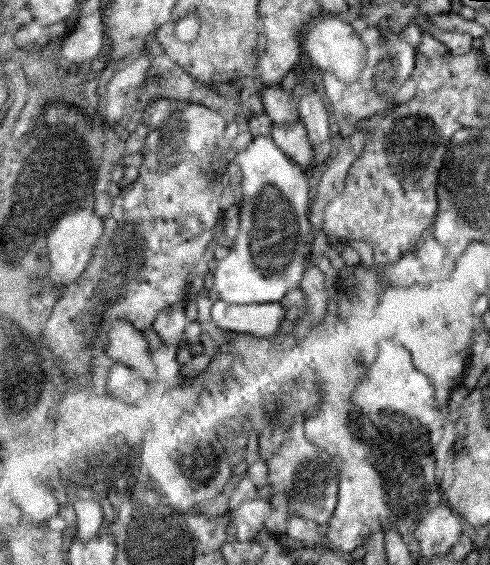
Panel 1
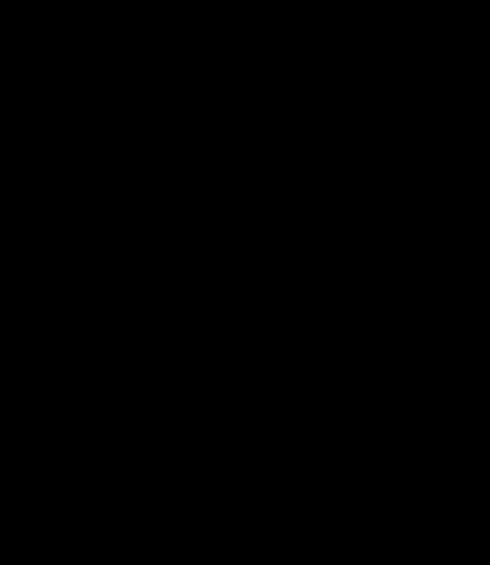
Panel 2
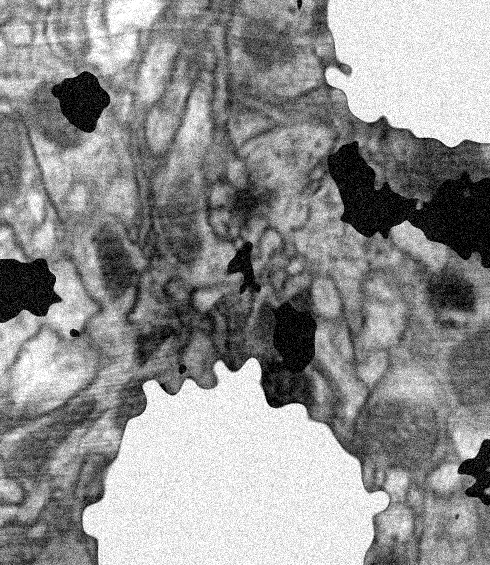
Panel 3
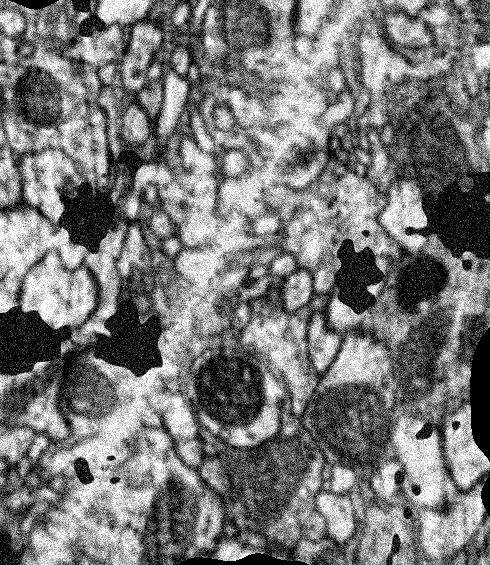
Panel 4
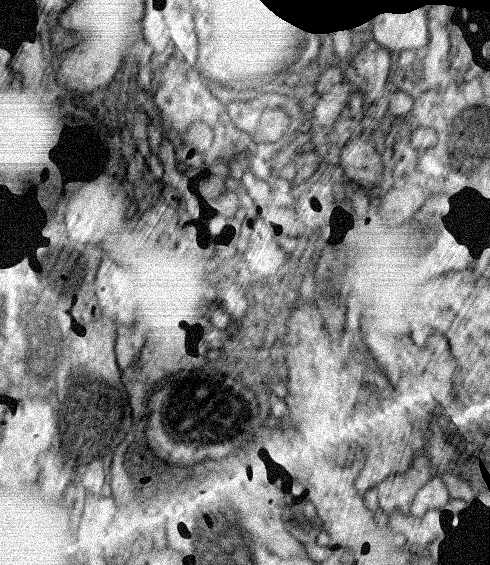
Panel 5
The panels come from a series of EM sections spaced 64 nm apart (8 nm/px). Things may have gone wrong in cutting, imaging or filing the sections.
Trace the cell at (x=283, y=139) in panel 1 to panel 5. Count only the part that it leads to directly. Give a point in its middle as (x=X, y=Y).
(x=359, y=162)

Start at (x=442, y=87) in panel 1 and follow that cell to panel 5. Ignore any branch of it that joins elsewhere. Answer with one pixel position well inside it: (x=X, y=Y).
(x=471, y=133)

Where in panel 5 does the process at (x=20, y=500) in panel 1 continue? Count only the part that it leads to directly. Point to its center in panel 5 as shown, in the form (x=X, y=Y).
(x=54, y=479)

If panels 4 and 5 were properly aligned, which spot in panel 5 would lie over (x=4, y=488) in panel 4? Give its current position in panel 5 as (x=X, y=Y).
(x=393, y=548)

